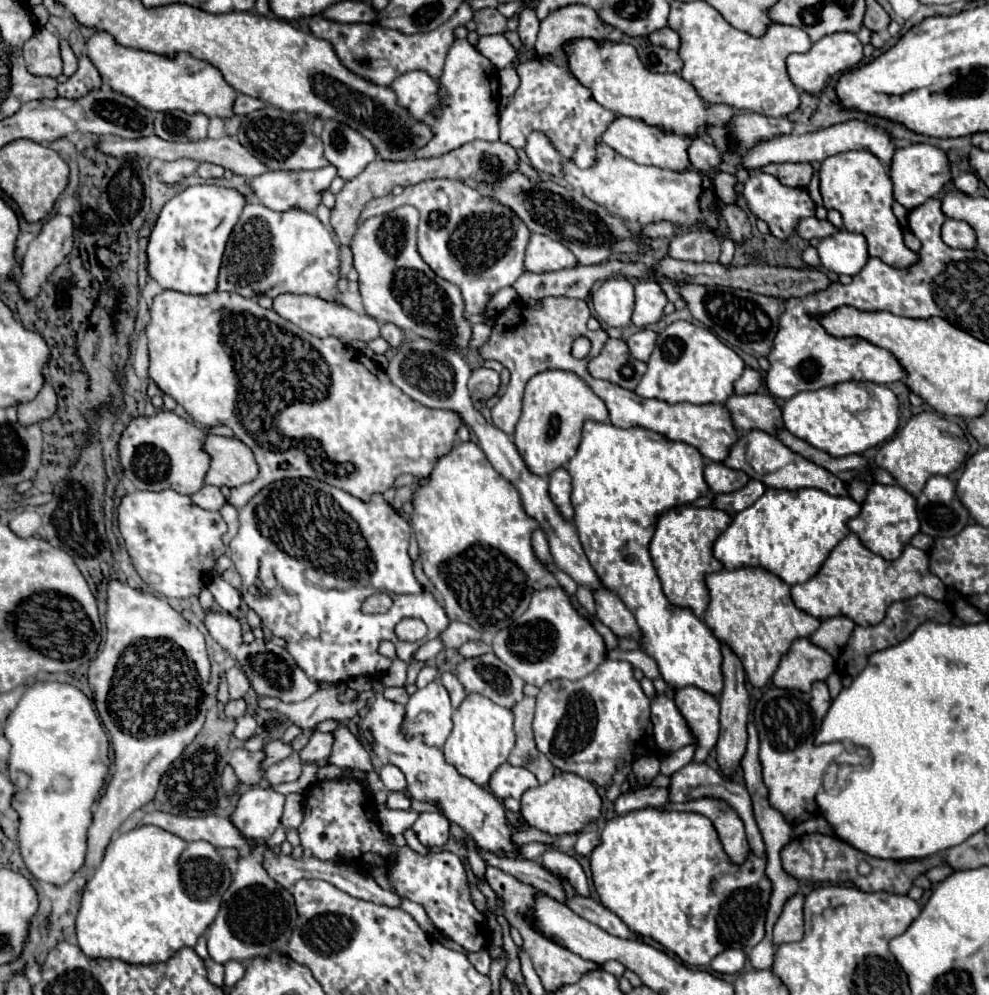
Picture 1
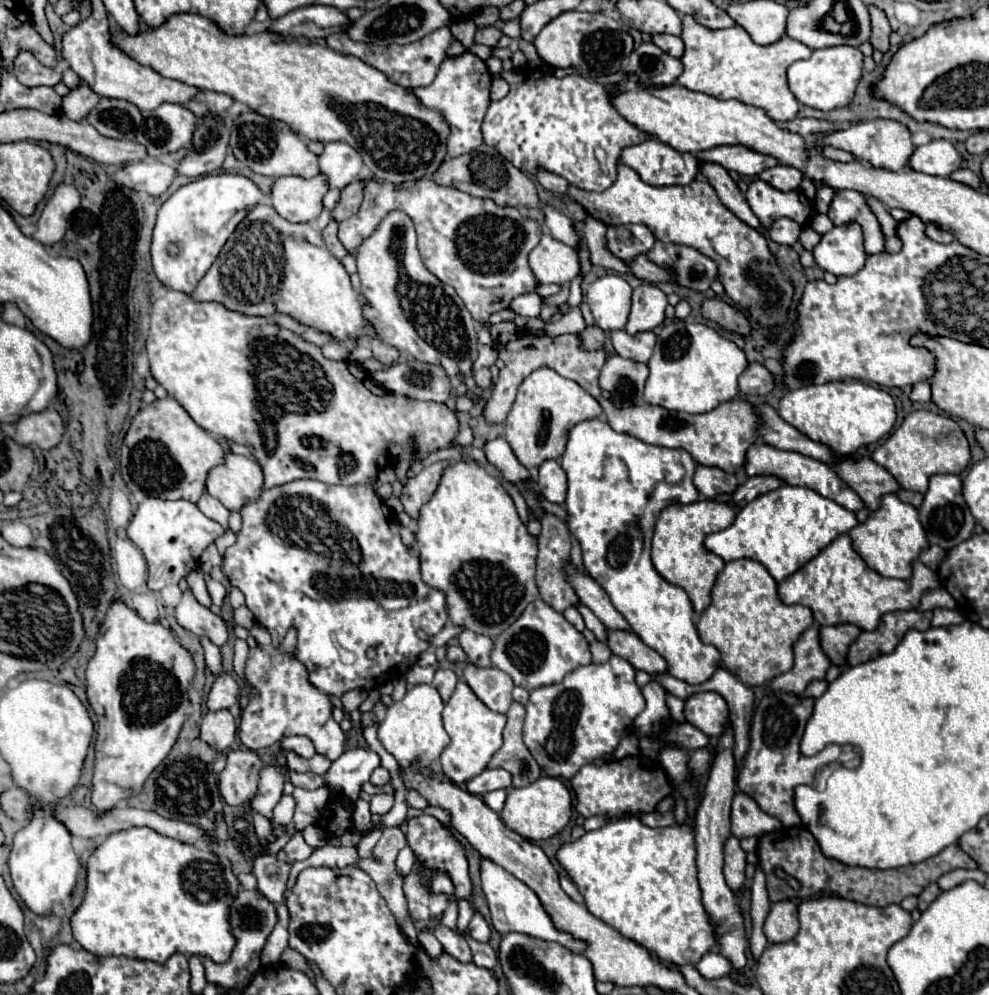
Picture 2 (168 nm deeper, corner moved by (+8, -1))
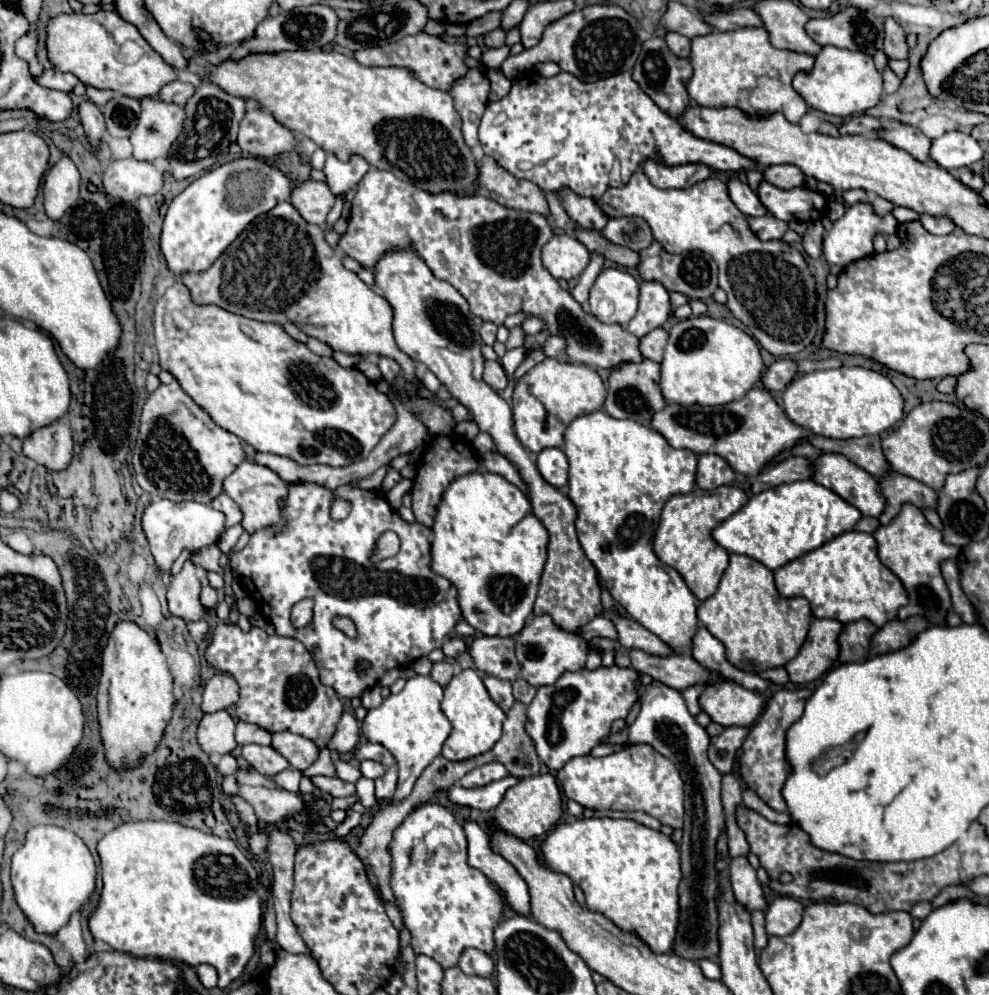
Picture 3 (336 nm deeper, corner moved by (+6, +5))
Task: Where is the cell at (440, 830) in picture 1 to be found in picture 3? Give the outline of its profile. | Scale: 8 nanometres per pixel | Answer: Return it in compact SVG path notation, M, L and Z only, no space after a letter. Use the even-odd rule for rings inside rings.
M424 803L416 807L404 823L394 831L394 839L390 843L392 853L392 891L396 895L398 907L404 917L404 925L412 933L412 949L414 953L424 953L432 957L440 967L448 969L458 963L460 953L466 947L476 947L480 951L490 953L494 949L494 927L502 917L504 901L498 893L498 887L486 879L484 873L476 871L468 865L466 857L466 835L462 823L442 805Z

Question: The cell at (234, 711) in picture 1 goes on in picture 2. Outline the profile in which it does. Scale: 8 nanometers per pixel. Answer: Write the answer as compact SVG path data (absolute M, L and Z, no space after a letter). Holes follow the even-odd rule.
M222 709L216 713L206 713L200 725L200 739L216 751L230 749L236 735L236 723L230 711Z

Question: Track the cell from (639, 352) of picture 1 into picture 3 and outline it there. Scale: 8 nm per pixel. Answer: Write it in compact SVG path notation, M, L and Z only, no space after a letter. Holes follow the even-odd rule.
M662 327L650 331L648 335L644 335L644 337L640 339L640 353L642 353L642 357L660 363L666 341L668 341L668 333L666 333Z

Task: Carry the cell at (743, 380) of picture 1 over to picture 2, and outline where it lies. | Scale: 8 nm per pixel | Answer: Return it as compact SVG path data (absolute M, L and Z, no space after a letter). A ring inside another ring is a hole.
M750 363L746 373L742 373L742 377L738 379L738 383L744 395L766 395L774 389L772 373L760 363Z

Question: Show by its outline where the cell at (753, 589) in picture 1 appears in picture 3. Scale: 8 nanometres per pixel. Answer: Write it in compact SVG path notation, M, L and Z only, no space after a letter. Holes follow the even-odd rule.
M730 555L730 565L718 585L718 591L700 603L698 619L726 647L726 659L734 667L758 673L772 667L786 667L800 653L800 647L804 645L804 639L808 635L812 611L810 603L804 597L792 597L792 599L780 597L774 585L774 573L760 561L748 555Z

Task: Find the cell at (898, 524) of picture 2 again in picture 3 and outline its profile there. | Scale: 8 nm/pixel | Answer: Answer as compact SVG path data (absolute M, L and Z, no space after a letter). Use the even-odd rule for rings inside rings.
M904 503L902 511L892 519L890 525L880 525L874 533L878 543L880 561L902 581L908 591L910 603L898 611L898 619L906 619L910 615L922 615L930 621L930 625L944 625L946 613L952 609L950 591L940 575L940 561L948 557L958 557L960 549L946 545L942 541L942 533L934 529L922 515L916 505Z

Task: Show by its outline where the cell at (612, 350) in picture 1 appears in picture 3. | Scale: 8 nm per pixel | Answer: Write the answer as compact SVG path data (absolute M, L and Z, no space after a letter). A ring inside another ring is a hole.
M642 359L640 363L622 363L620 367L612 369L608 377L608 395L604 409L616 419L632 419L636 423L648 423L648 419L666 405L658 381L660 381L658 363L650 359Z

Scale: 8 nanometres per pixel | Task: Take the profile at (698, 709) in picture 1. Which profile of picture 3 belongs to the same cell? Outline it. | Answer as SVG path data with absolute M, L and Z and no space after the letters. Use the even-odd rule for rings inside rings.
M732 681L708 685L700 695L700 709L722 727L750 727L762 711L762 695Z

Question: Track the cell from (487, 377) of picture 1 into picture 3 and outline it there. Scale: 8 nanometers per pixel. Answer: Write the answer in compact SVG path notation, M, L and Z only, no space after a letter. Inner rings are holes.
M486 361L486 369L484 369L484 381L496 389L502 391L508 385L508 377L506 371L502 369L502 365L498 361Z

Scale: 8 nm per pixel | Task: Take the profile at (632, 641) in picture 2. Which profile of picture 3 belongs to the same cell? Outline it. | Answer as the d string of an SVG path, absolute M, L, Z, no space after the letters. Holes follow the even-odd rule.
M630 651L632 669L638 673L646 673L656 681L672 687L686 689L696 683L712 683L714 675L700 667L690 655L644 655L644 651Z

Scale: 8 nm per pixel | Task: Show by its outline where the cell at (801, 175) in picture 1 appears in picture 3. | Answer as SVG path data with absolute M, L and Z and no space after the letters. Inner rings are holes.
M770 165L764 169L764 179L778 189L792 189L804 185L804 173L796 165Z

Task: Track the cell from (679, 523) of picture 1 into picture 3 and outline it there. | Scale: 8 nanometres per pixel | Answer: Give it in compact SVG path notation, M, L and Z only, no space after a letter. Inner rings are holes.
M724 485L712 491L696 489L688 495L672 495L660 517L660 525L654 535L654 553L662 563L676 569L698 601L716 593L716 587L728 567L728 551L712 539L712 529L736 513L748 501L746 493L738 487Z

